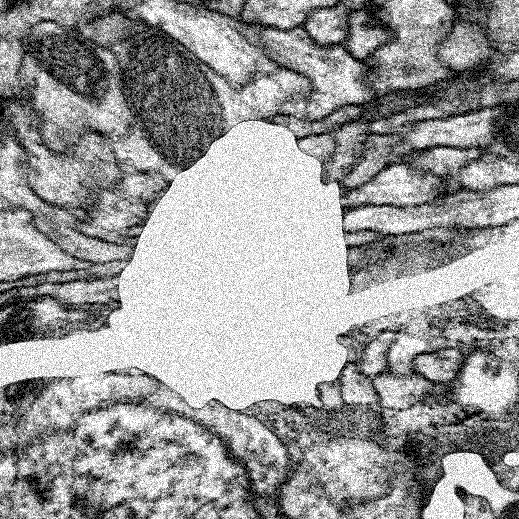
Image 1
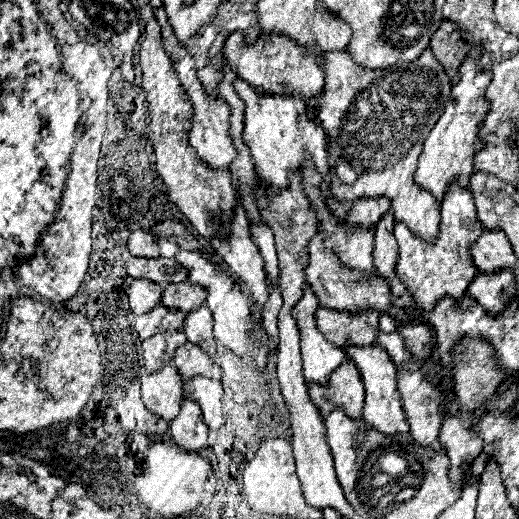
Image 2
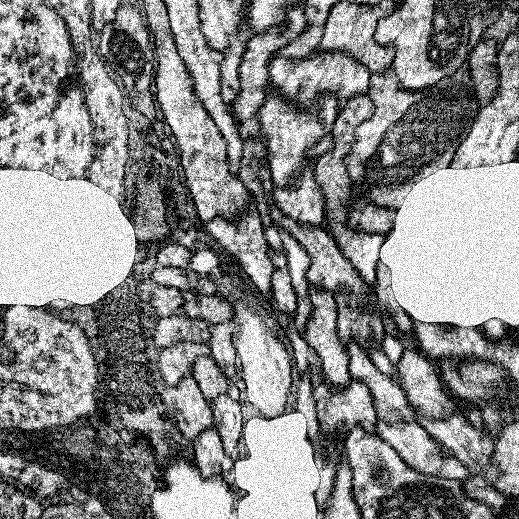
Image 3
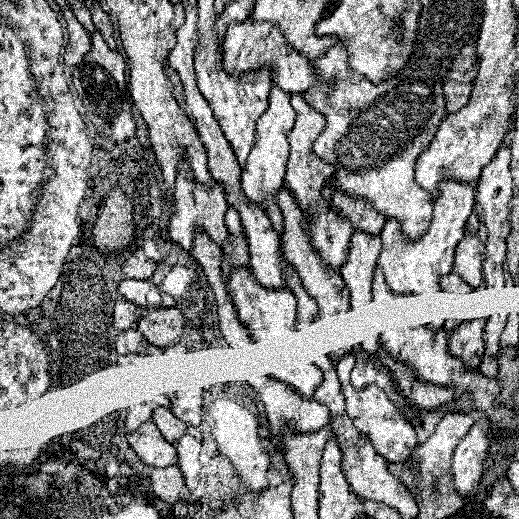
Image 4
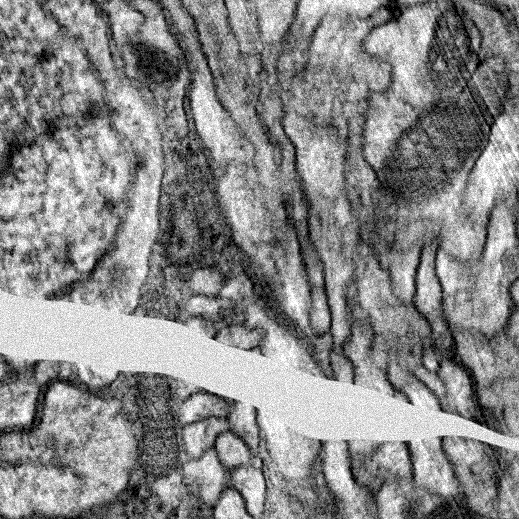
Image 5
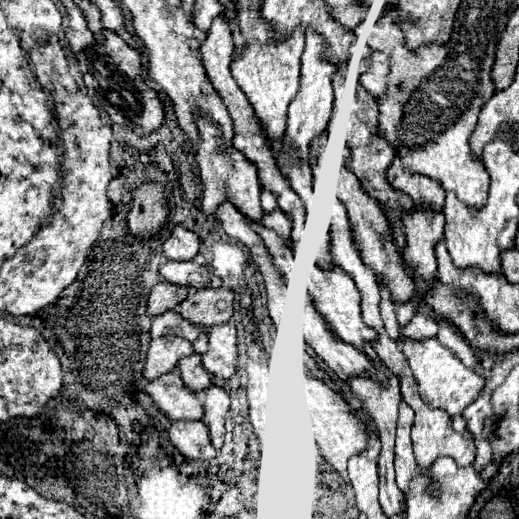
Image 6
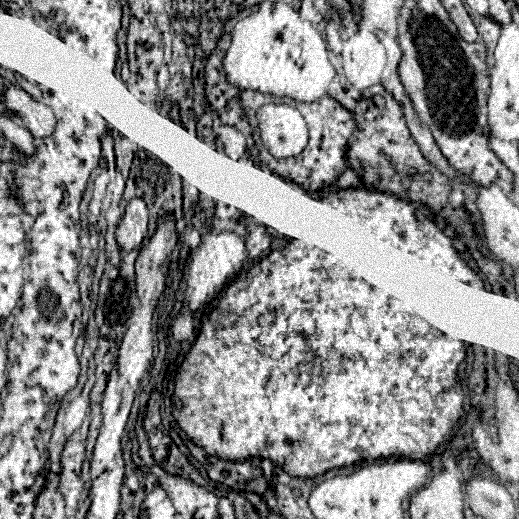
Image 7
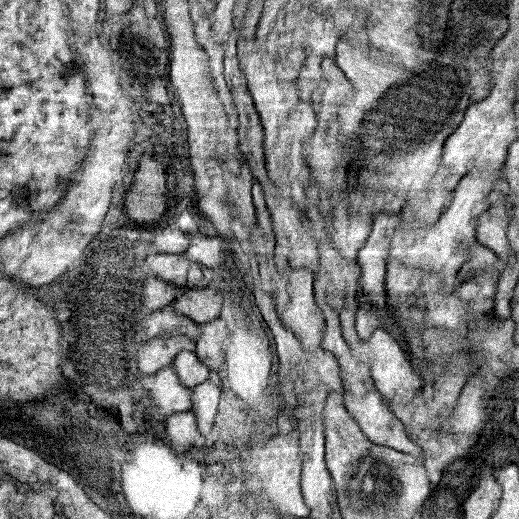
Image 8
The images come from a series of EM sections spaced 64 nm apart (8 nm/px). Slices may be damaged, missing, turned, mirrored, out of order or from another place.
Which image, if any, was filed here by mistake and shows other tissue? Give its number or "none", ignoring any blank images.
7

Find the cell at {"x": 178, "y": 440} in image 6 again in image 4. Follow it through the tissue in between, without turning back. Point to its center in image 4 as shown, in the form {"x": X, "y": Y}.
{"x": 169, "y": 485}

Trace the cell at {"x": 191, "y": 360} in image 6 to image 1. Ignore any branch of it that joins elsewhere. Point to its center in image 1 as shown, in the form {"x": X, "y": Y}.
{"x": 373, "y": 363}

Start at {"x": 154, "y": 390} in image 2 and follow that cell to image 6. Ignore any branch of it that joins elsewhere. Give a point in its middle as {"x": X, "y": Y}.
{"x": 171, "y": 397}

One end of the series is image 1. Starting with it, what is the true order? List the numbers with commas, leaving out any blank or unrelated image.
1, 2, 5, 3, 8, 4, 6

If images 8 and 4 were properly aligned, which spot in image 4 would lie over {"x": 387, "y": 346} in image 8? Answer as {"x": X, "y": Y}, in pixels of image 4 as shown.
{"x": 382, "y": 403}

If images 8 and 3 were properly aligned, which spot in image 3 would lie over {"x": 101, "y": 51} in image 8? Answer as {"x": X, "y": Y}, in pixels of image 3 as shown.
{"x": 94, "y": 63}

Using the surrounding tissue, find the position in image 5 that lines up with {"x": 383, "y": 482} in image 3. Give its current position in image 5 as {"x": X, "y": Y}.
{"x": 414, "y": 514}

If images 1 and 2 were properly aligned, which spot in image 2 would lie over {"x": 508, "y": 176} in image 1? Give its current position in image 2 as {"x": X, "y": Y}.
{"x": 341, "y": 465}

